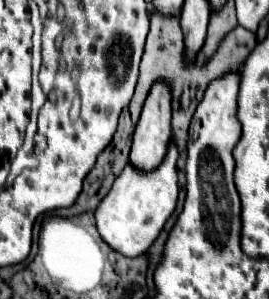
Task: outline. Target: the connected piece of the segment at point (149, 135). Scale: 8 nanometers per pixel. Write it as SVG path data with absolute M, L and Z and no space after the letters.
M157 82L143 106L139 124L133 134L129 164L145 172L155 170L171 142L171 92L167 84Z

